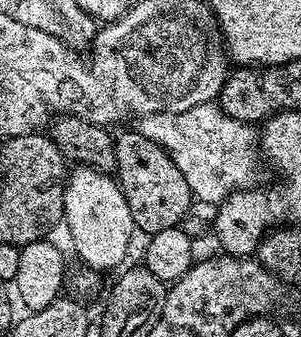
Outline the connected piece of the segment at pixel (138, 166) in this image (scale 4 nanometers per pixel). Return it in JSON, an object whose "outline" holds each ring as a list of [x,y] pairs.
{"outline":[[[138,131],[124,133],[115,138],[117,163],[114,175],[118,180],[122,195],[126,199],[126,207],[130,207],[130,219],[137,230],[144,235],[158,231],[177,228],[189,216],[194,198],[190,191],[190,183],[186,183],[182,171],[174,159],[158,143],[146,139]]]}

